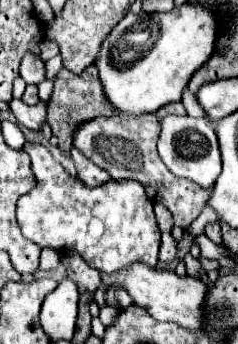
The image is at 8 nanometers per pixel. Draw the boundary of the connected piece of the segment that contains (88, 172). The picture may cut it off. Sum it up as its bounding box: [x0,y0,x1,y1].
[71,147,109,187]

